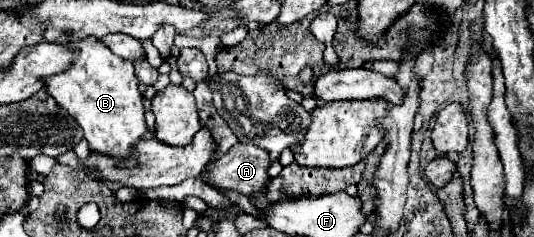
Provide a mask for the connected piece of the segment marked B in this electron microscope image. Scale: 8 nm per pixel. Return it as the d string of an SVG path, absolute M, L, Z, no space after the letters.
M87 36L67 46L77 50L77 60L67 72L45 80L47 92L83 128L83 138L89 142L91 152L117 158L119 168L135 168L135 164L139 164L139 160L135 160L135 144L145 136L147 124L133 64L115 56L101 40L95 40L95 36Z

